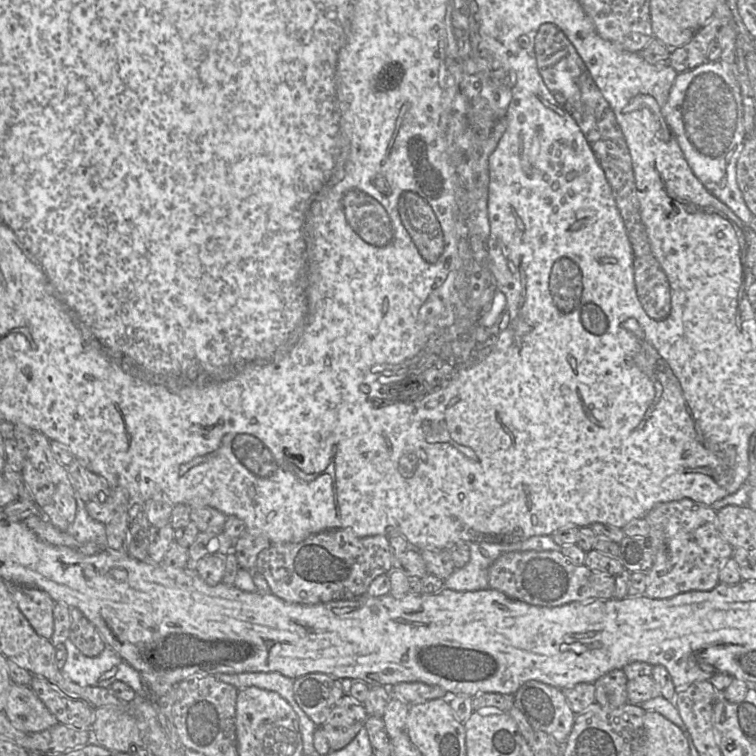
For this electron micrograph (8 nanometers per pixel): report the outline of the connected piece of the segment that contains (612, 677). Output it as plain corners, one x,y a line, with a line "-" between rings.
622,669
612,670
597,679
595,686
595,703
603,708
616,709
628,702
628,679

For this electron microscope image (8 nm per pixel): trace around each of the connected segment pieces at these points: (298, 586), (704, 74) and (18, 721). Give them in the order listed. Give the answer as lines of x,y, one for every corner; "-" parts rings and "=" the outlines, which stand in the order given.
326,529
292,543
272,543
257,557
254,571
266,580
270,592
281,600
318,605
364,596
372,581
395,568
384,535
358,535
349,529
=
737,57
734,63
710,61
678,73
663,107
663,115
695,176
713,196
728,206
743,223
748,224
754,215
747,207
736,180
737,160
746,139
=
12,684
4,712
16,729
29,734
46,731
59,723
30,686

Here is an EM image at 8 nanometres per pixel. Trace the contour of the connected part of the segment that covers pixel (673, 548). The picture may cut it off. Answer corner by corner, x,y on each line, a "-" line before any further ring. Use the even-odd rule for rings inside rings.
691,499
661,503
646,514
653,565
646,572
645,597
670,599
690,592
709,592
719,585
720,569
732,557
733,547
718,532
716,515
709,505

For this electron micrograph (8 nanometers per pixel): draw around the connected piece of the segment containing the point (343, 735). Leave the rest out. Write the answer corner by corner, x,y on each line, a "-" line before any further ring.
344,695
335,706
330,718
322,726
331,751
346,747
364,727
368,715
363,704

